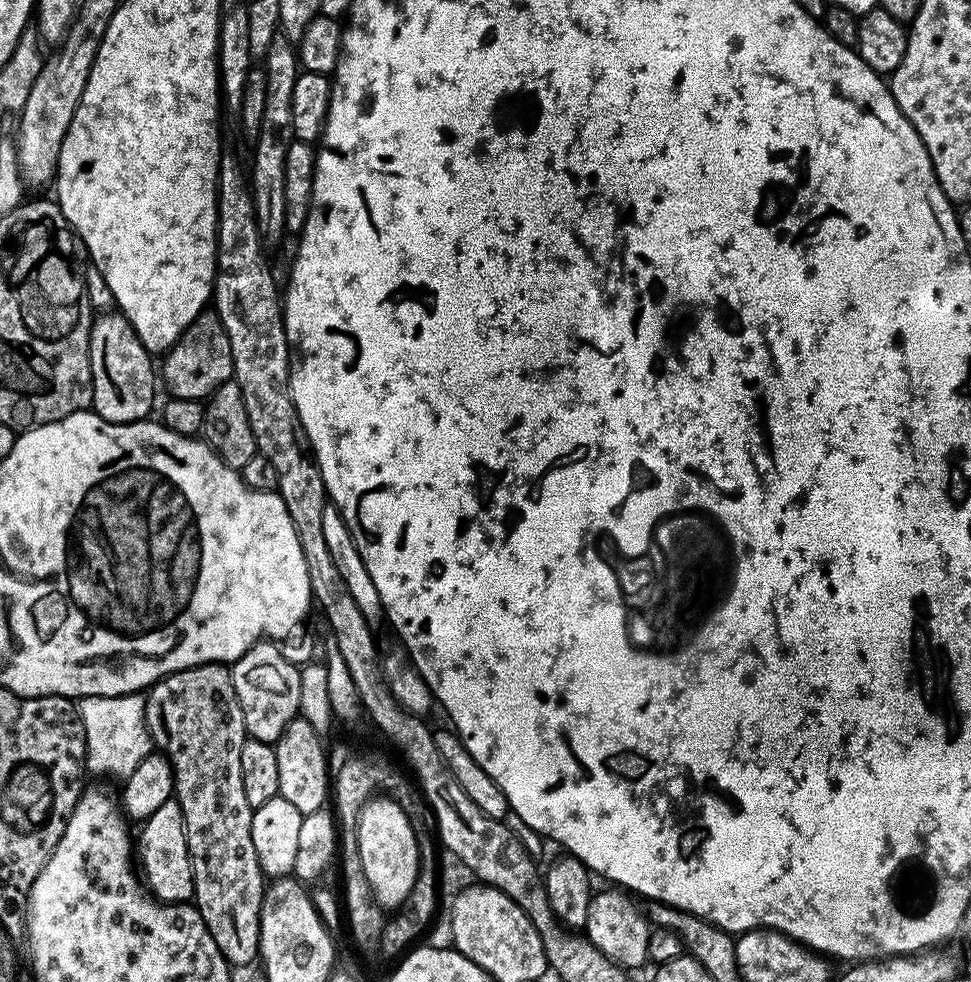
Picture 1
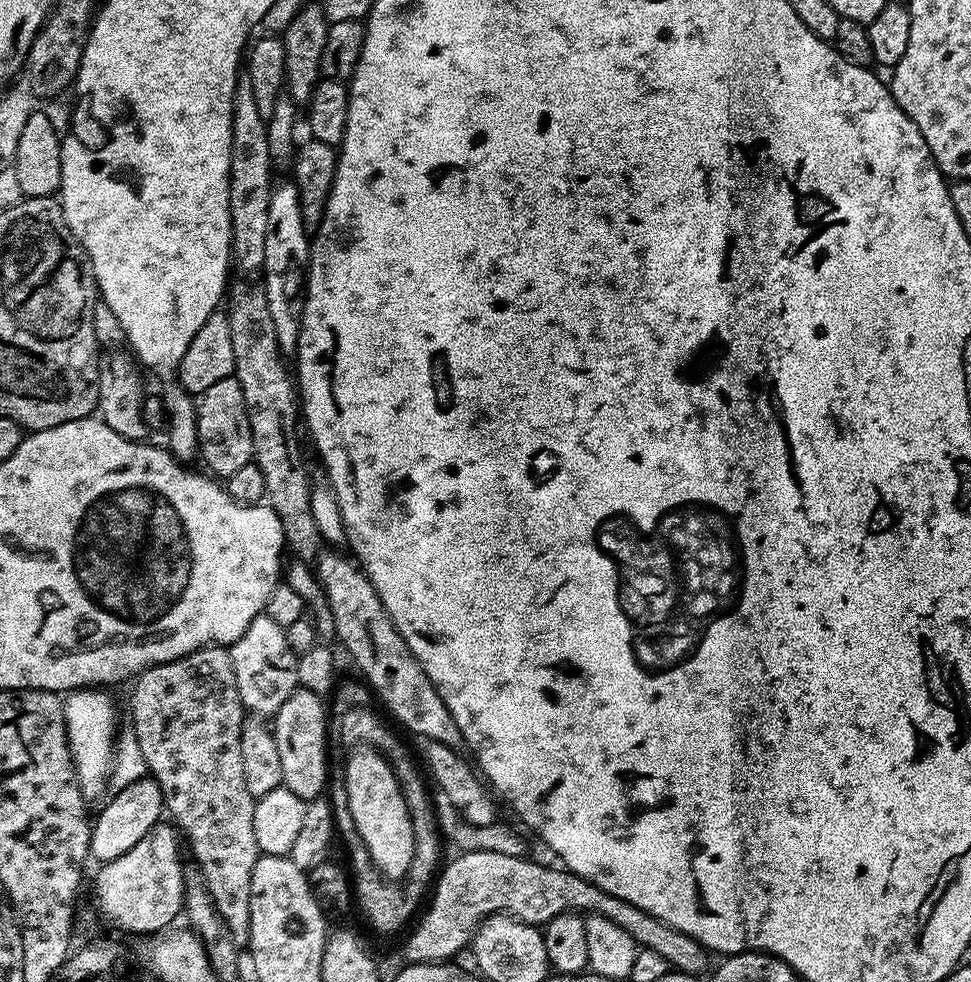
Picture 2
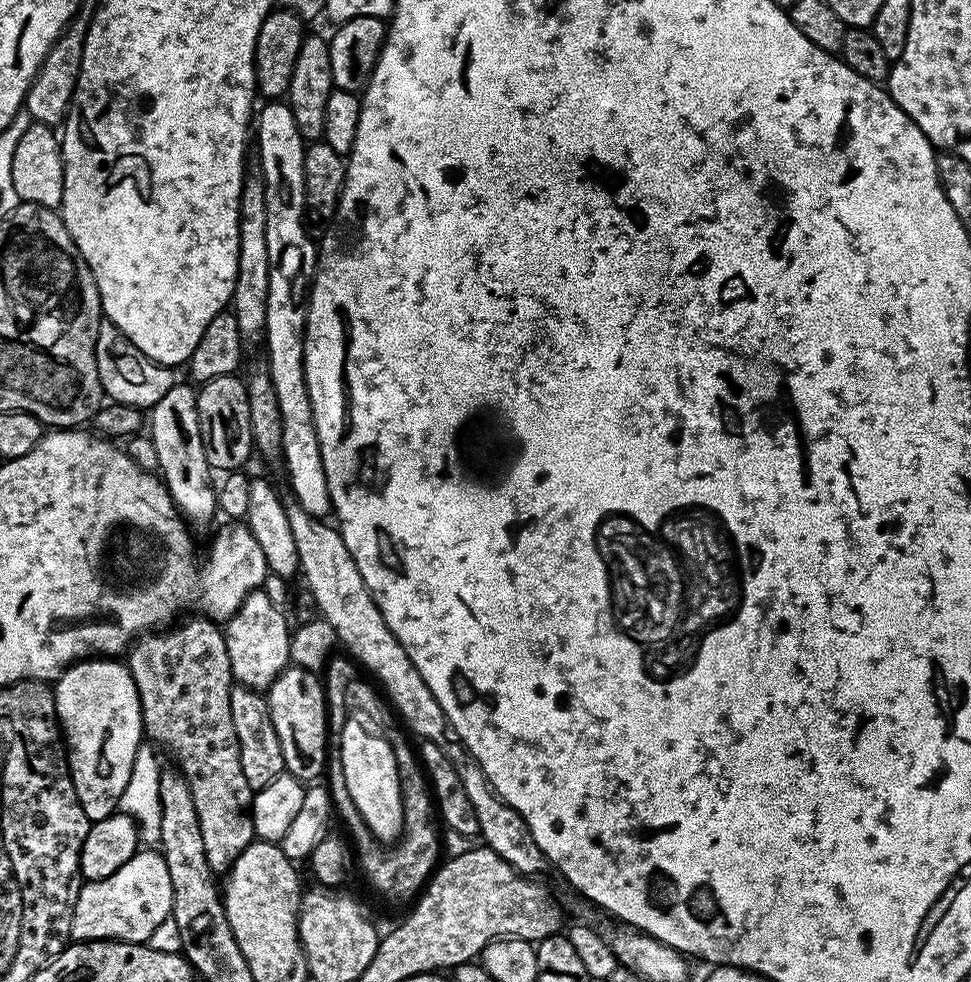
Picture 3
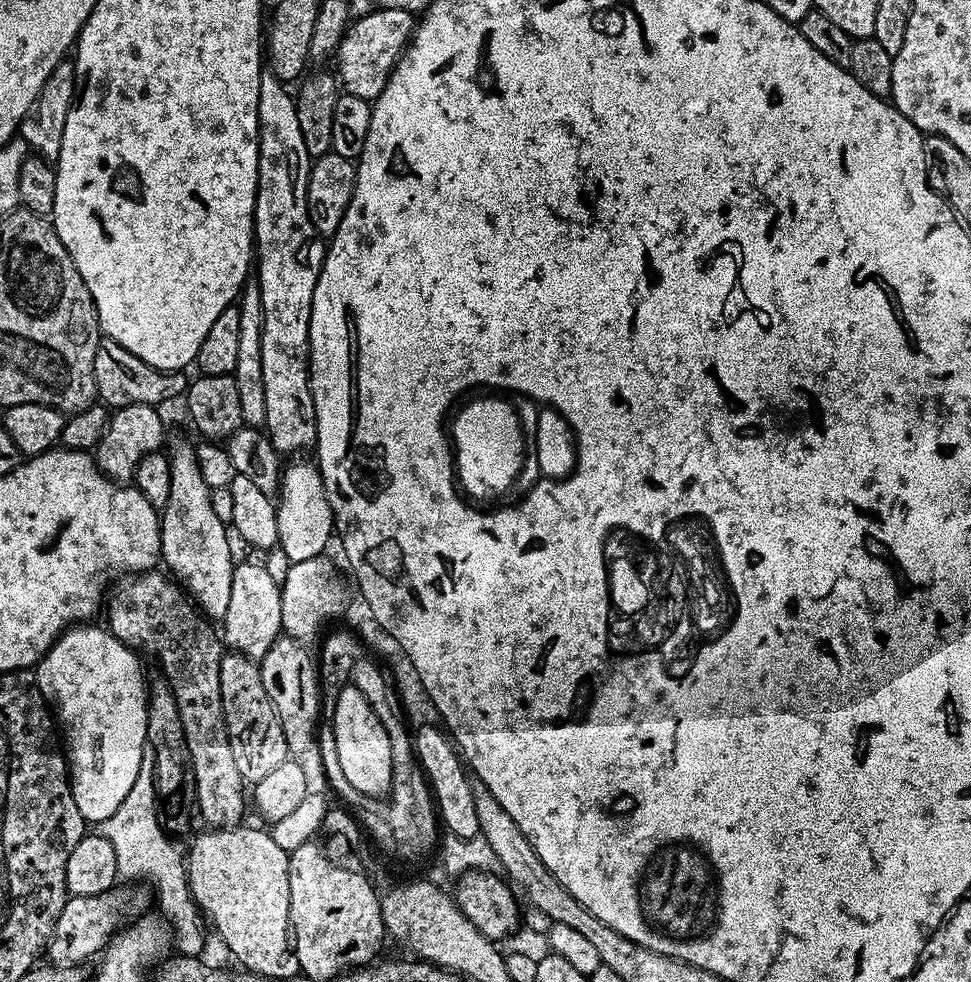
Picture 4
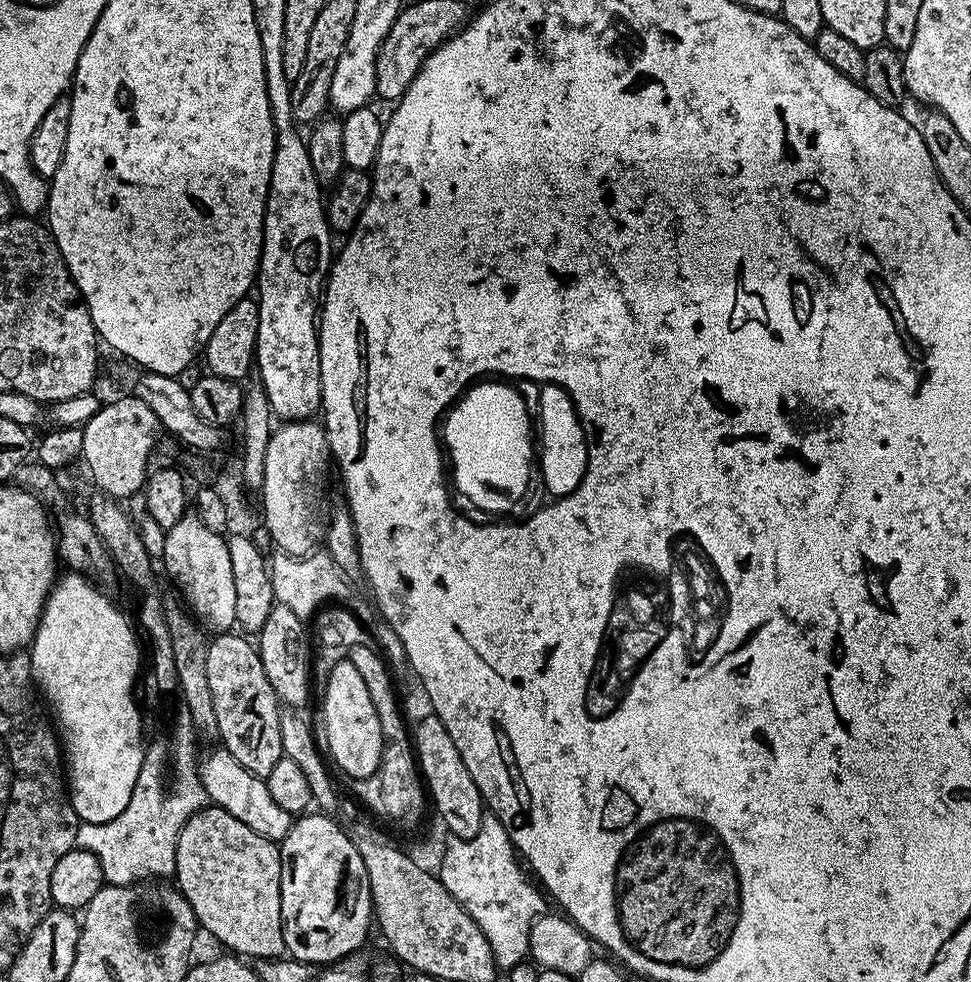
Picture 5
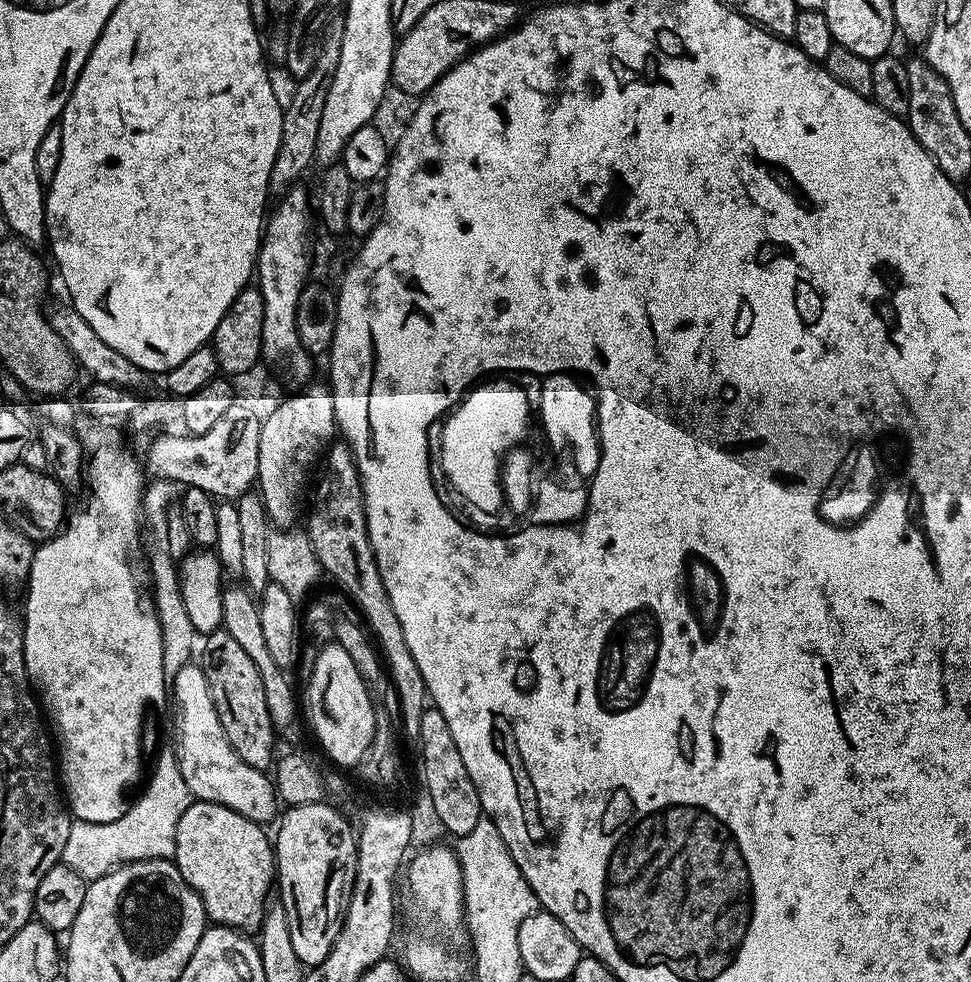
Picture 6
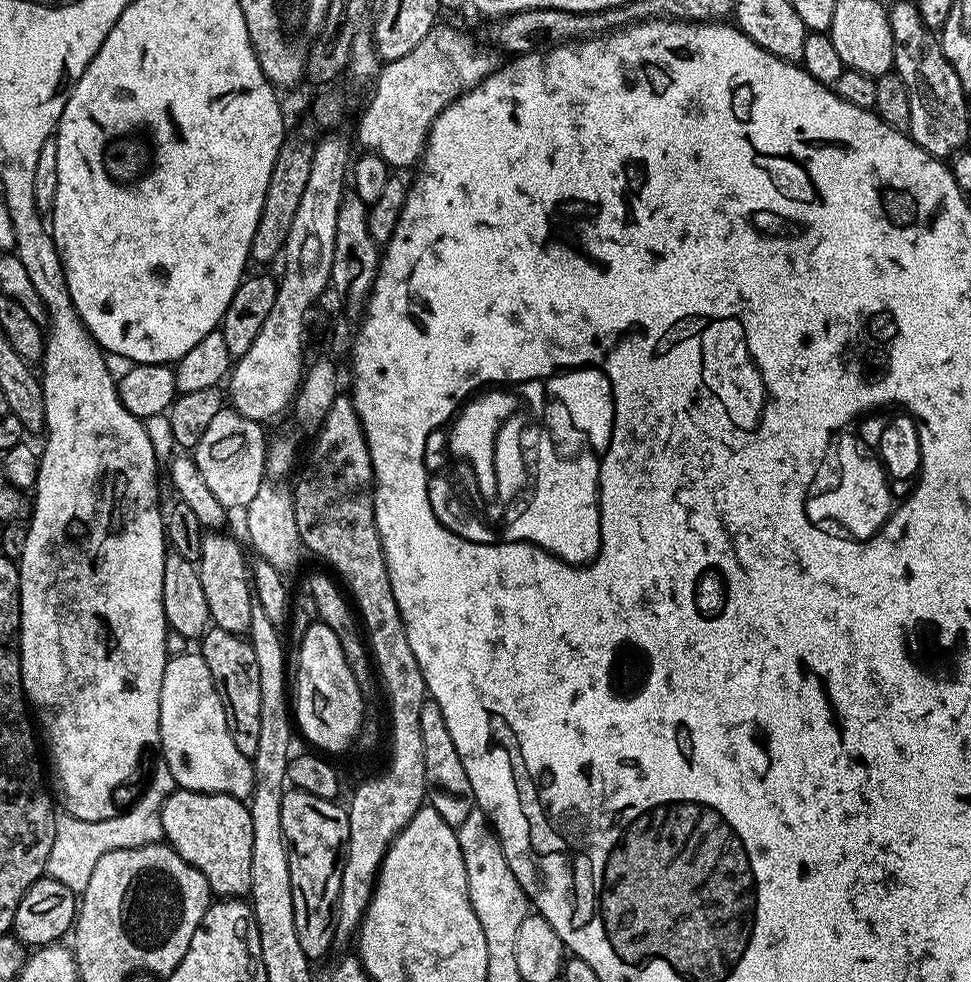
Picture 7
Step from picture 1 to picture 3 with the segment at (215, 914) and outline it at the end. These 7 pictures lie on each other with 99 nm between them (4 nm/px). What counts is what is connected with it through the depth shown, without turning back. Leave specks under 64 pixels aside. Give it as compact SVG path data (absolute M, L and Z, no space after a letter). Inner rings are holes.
M207 618L199 619L141 635L127 649L126 667L134 678L140 699L144 736L152 739L153 745L165 744L169 754L176 759L175 767L186 778L194 798L194 810L198 810L198 826L202 826L206 862L210 862L213 873L224 874L236 861L238 854L242 854L242 850L253 843L256 834L252 825L254 793L250 786L246 786L246 778L242 774L242 762L238 758L238 734L234 734L234 718L230 718L230 694L234 681L230 654L226 654L226 638L219 623Z

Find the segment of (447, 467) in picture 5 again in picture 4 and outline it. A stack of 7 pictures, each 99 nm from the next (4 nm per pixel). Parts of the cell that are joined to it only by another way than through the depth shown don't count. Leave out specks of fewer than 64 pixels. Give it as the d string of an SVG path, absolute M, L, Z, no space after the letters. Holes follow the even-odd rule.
M450 410L440 415L440 436L444 436L444 452L448 452L448 480L452 480L452 496L468 508L468 512L476 512L476 516L496 516L496 512L516 512L540 484L568 484L572 472L560 472L560 476L552 476L552 472L544 472L544 464L540 464L540 436L532 430L522 431L520 439L520 464L516 464L516 472L512 472L512 480L508 480L508 488L500 488L500 492L492 492L492 496L480 496L480 492L472 492L468 484L464 484L464 472L460 472L460 440L456 440L456 424L460 424L460 411Z

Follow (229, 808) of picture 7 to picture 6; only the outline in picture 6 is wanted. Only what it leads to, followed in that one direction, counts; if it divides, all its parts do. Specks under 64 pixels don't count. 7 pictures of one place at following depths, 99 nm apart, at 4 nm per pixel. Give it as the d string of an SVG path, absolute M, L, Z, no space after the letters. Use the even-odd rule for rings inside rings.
M196 800L178 818L176 831L176 854L174 863L176 869L186 878L186 882L202 898L205 917L213 925L225 928L239 928L245 934L252 934L259 929L264 920L264 911L268 909L270 897L268 891L273 891L276 880L276 853L273 841L263 827L255 824L250 818L230 810L226 806L218 806L214 802Z

